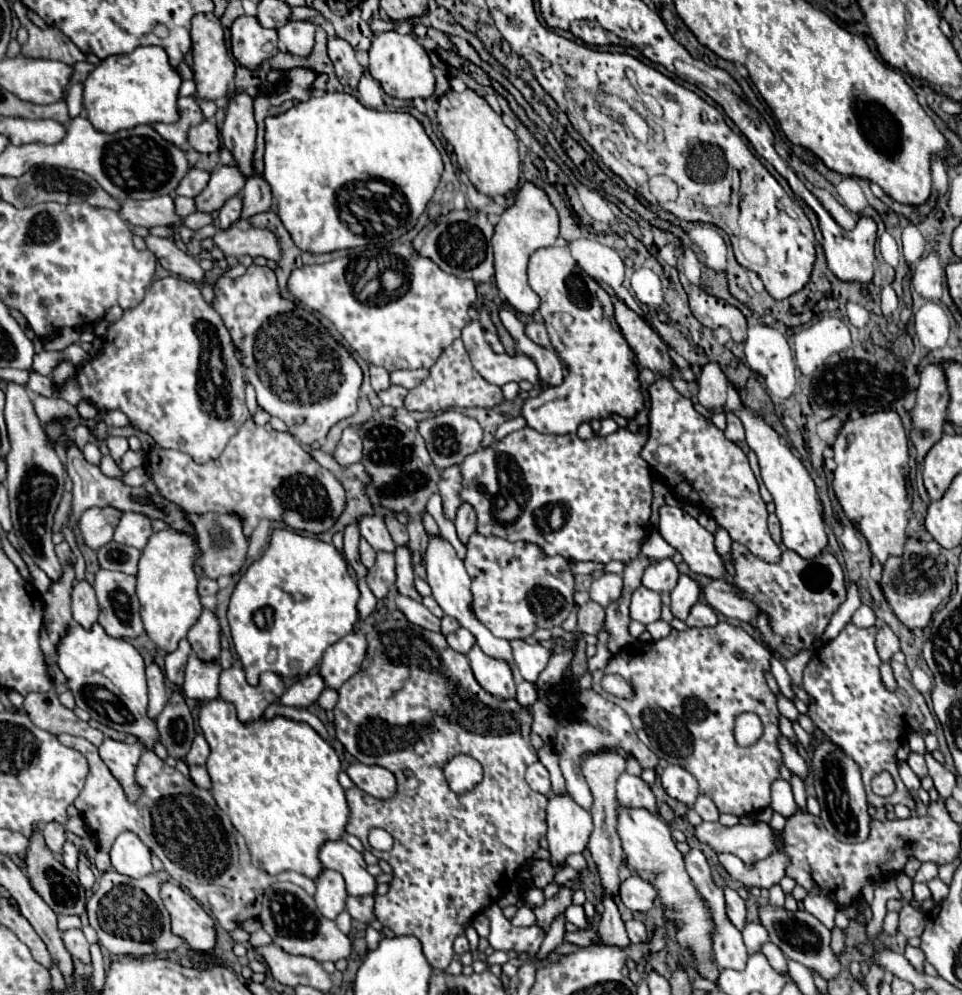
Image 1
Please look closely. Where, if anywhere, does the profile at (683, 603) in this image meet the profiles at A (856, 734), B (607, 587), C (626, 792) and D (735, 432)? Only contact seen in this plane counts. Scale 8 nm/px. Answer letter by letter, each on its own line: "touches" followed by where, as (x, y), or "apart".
A: apart
B: apart
C: apart
D: apart

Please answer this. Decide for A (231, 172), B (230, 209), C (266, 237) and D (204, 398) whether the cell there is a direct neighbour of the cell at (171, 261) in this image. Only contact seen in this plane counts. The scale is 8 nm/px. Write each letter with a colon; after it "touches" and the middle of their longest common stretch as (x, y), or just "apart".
A: apart
B: apart
C: apart
D: touches (182, 276)

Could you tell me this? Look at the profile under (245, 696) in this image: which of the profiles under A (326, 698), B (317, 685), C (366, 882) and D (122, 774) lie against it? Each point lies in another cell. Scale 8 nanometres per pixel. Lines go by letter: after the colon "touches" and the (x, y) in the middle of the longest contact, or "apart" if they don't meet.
A: apart
B: touches (283, 692)
C: apart
D: apart

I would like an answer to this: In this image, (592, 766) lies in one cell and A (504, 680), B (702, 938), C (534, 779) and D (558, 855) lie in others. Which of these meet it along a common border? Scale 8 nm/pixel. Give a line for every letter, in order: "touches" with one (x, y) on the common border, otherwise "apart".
A: apart
B: touches (618, 833)
C: apart
D: touches (591, 828)

